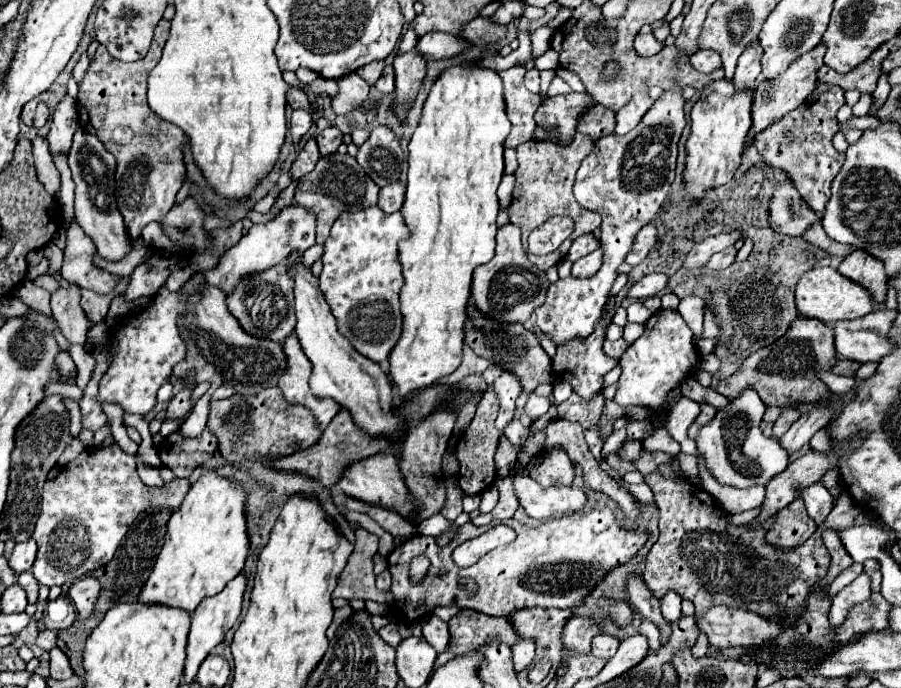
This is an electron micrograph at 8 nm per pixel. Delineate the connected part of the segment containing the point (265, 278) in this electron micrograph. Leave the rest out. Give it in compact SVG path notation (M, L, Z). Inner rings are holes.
M284 259L280 265L272 265L272 269L262 269L260 273L252 273L252 277L246 277L244 281L240 281L240 285L236 285L236 289L226 295L226 305L232 317L238 319L240 327L248 335L282 343L288 337L288 333L294 331L294 325L296 325L294 285L292 285L292 277L288 277L288 261ZM248 295L254 295L252 309L246 309L244 305L244 299Z

